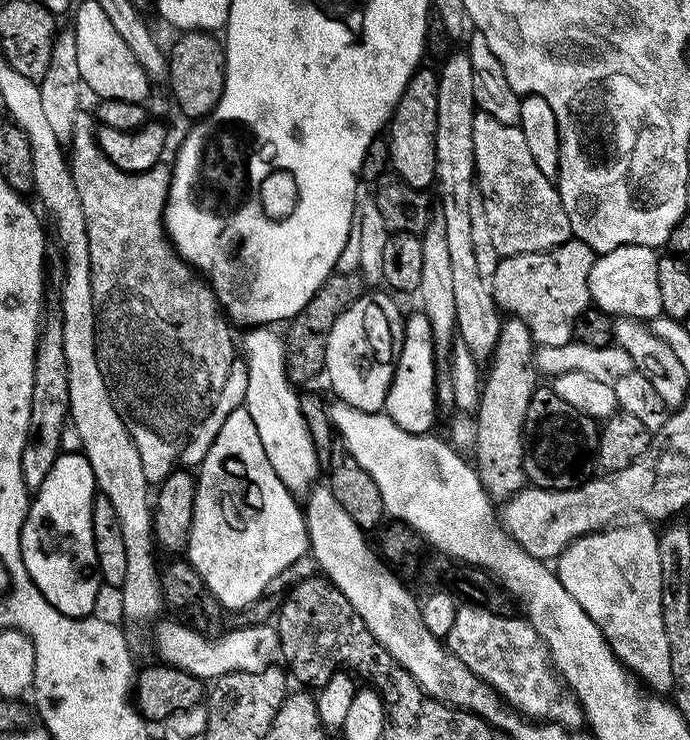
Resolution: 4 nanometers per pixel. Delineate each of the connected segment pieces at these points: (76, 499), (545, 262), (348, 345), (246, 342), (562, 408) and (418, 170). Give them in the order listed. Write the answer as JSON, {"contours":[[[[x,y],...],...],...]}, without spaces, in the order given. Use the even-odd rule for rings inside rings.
{"contours":[[[[79,451],[67,452],[57,456],[54,466],[50,466],[50,474],[46,474],[46,482],[42,482],[42,486],[35,489],[31,497],[20,531],[18,560],[24,563],[24,568],[32,579],[31,587],[41,592],[50,606],[67,616],[91,616],[97,611],[96,599],[100,596],[100,588],[102,589],[92,529],[92,500],[97,496],[98,489],[94,471],[86,456]]],[[[567,240],[549,252],[531,252],[503,257],[490,274],[496,307],[509,317],[526,322],[539,347],[566,346],[574,340],[578,316],[590,307],[590,270],[597,253],[586,242]]],[[[365,294],[351,304],[334,322],[330,338],[326,342],[326,362],[324,372],[336,391],[335,399],[342,404],[349,404],[363,412],[379,412],[386,402],[393,378],[394,344],[388,336],[384,324],[371,324],[368,320],[401,319],[400,308],[391,300],[391,295],[380,296],[375,300],[371,294]],[[372,336],[384,336],[381,340],[372,340]]],[[[252,326],[244,337],[239,337],[238,348],[242,353],[242,363],[248,367],[246,394],[242,405],[254,418],[258,438],[262,438],[262,450],[274,466],[274,474],[293,494],[304,494],[317,483],[316,475],[322,468],[322,461],[316,457],[310,430],[306,430],[306,418],[302,418],[300,392],[288,378],[284,357],[284,336],[276,333],[272,326]]],[[[537,387],[530,398],[530,410],[526,410],[524,423],[524,474],[527,483],[550,490],[573,487],[588,474],[583,472],[596,468],[599,441],[600,428],[595,419],[564,402],[551,387]]],[[[421,66],[416,69],[410,82],[406,82],[406,90],[402,90],[402,98],[396,103],[396,109],[386,128],[391,171],[410,186],[428,190],[436,183],[434,134],[437,130],[438,75],[433,69],[431,72],[427,66]]]]}

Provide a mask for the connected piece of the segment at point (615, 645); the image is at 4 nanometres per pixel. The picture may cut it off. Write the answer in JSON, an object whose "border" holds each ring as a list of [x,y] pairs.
{"border":[[[620,522],[615,526],[601,528],[600,531],[592,532],[588,536],[579,536],[578,539],[572,541],[560,553],[558,559],[555,561],[554,571],[556,577],[562,582],[562,586],[566,586],[566,590],[570,590],[574,602],[578,602],[578,606],[582,606],[582,610],[586,610],[586,614],[590,614],[590,618],[597,624],[602,634],[605,635],[605,640],[612,647],[614,654],[632,675],[636,677],[640,684],[647,686],[653,693],[668,694],[672,691],[672,675],[670,674],[670,642],[666,638],[666,626],[662,626],[662,562],[658,559],[660,537],[657,529],[654,530],[652,528],[655,527],[648,522]]]}

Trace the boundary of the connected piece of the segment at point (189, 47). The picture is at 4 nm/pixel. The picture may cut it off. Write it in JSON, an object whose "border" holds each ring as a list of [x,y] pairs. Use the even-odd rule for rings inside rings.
{"border":[[[188,30],[176,40],[172,52],[167,53],[166,84],[172,87],[172,96],[188,122],[202,120],[218,106],[224,89],[224,46],[213,33]],[[216,39],[216,40],[215,40]]]}

